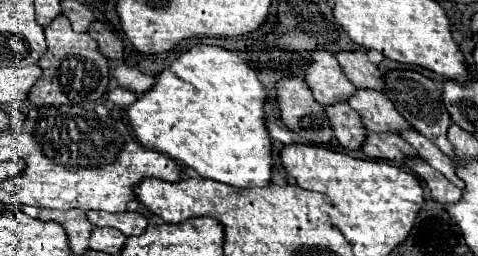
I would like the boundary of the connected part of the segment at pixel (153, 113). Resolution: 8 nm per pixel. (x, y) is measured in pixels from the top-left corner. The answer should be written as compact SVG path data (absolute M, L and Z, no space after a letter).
M201 44L189 52L183 52L169 68L165 68L157 76L155 86L127 108L127 116L131 128L145 148L171 156L173 160L197 170L203 178L235 188L269 186L273 142L265 126L265 100L265 86L257 80L255 70L249 68L235 52Z

